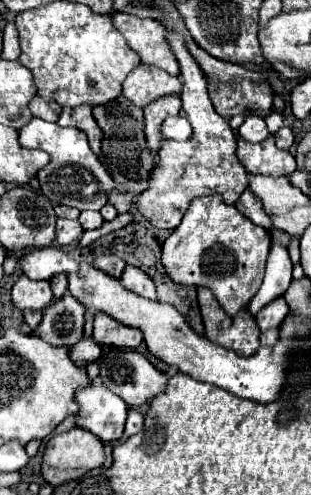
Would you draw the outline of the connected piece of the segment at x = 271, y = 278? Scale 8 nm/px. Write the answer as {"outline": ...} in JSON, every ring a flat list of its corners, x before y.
{"outline":[[269,229,269,231,273,235,273,245,271,245,271,251,269,251,269,257,267,257,267,271,265,271,263,285,249,303,249,311,253,315,261,307,271,303,273,299,281,297,287,291,287,287,291,285,291,281,293,281,293,277,291,277,293,263,289,259,289,253,287,253,287,249,281,249,281,245,277,245,279,229]]}

